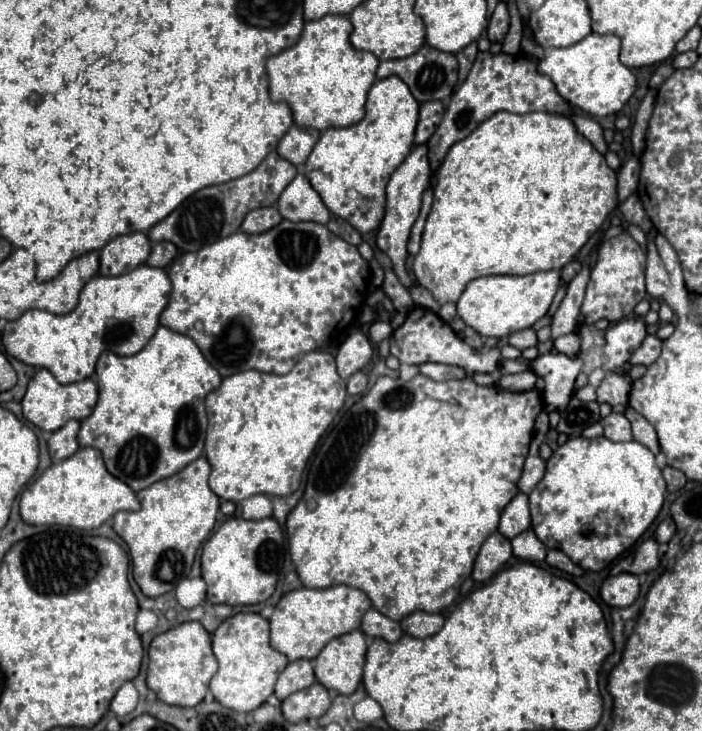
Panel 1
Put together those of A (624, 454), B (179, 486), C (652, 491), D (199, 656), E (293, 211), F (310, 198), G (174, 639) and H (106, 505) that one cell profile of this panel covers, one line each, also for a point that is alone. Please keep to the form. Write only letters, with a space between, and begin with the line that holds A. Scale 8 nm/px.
A C
B
D G
E F
H

